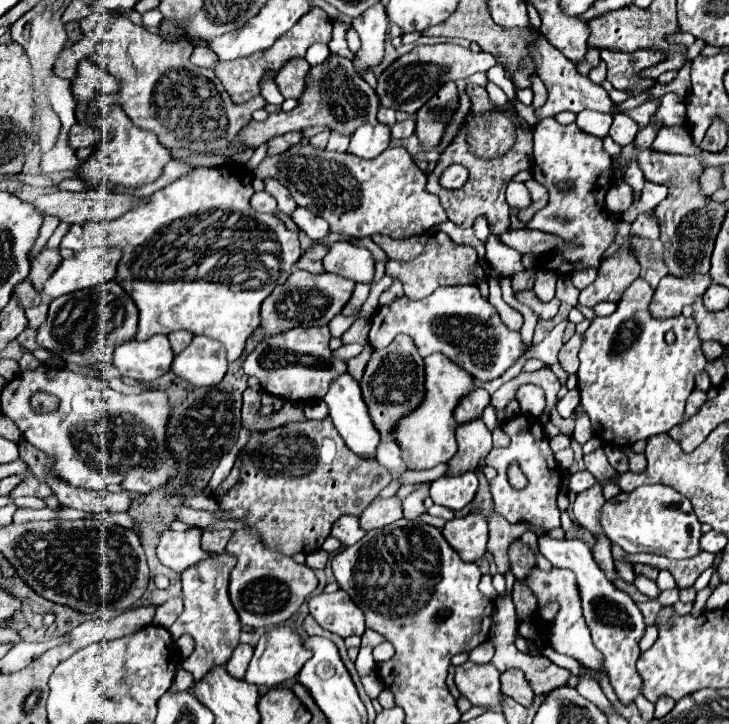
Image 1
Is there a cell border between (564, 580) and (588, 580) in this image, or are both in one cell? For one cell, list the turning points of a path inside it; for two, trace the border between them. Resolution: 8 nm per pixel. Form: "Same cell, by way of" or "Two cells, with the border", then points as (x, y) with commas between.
Two cells, with the border (552, 567), (569, 569), (577, 577), (583, 618), (585, 618), (585, 622), (589, 627), (593, 644), (601, 652), (603, 659)

